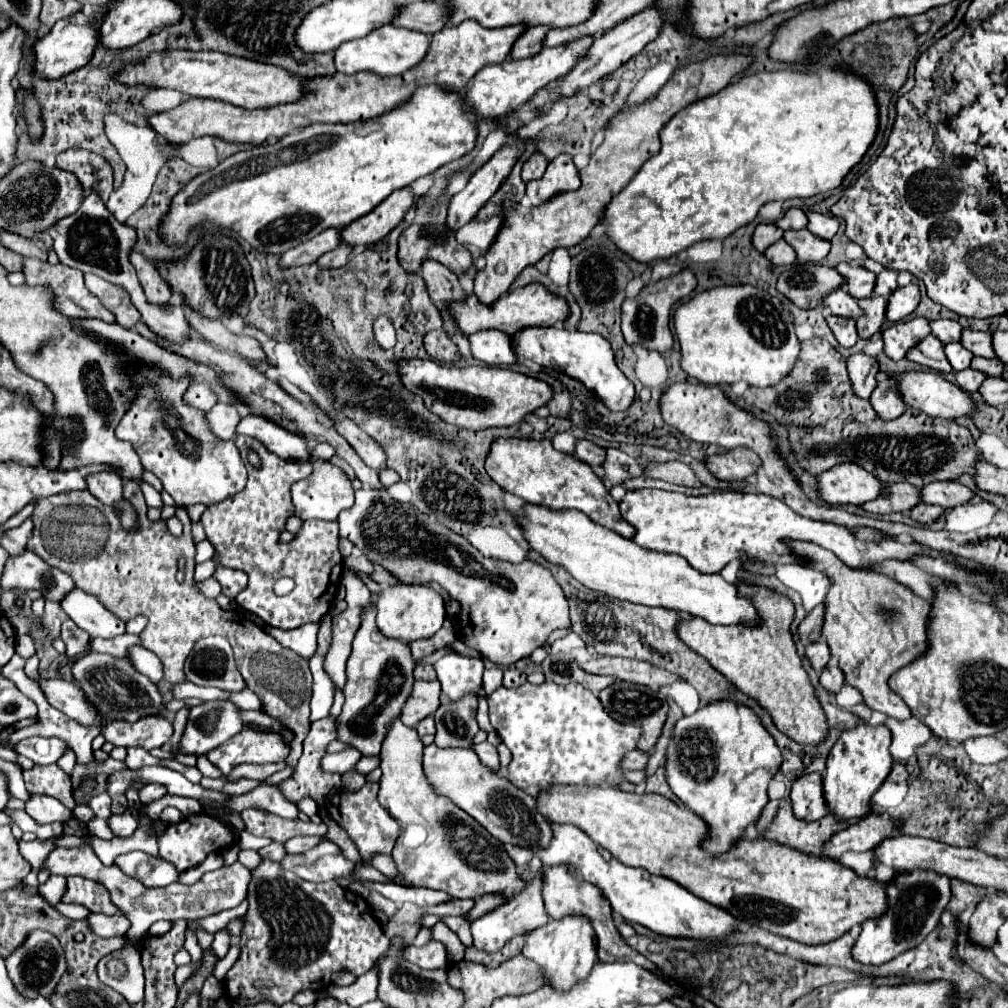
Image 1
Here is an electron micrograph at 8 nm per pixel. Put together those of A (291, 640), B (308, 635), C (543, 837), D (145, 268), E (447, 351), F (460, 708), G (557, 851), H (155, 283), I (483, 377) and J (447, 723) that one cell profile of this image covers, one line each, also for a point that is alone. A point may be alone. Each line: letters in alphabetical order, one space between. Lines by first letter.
A B
C
D H
E
F J
G
I

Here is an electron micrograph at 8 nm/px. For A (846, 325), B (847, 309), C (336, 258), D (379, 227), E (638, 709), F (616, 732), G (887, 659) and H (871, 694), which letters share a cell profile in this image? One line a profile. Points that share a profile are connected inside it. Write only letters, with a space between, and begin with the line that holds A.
A
B
C
D
E
F
G H

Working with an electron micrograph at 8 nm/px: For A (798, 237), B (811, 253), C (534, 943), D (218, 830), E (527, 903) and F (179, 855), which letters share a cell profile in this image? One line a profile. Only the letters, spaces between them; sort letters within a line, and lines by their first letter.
A B
C
D F
E

